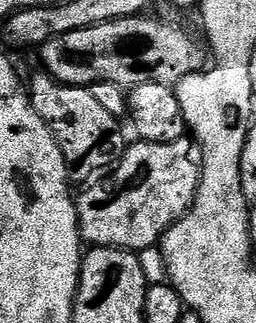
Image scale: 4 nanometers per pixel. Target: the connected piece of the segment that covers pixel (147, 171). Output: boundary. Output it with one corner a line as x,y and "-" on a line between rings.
191,138
175,139
172,143
136,141
119,156
114,170
101,183
93,185
76,199
76,215
80,219
80,238
88,245
111,245
122,251
139,253
155,247
177,221
188,214
200,184
200,164
194,154

